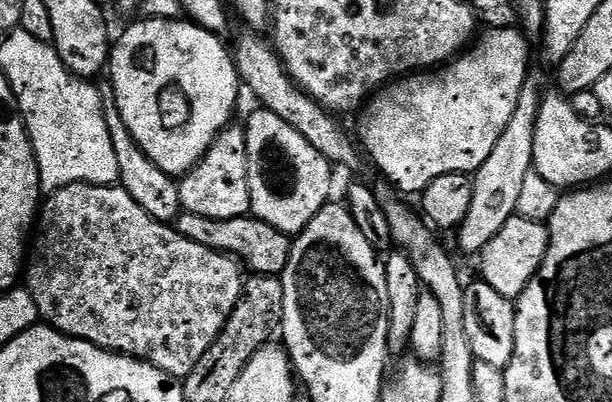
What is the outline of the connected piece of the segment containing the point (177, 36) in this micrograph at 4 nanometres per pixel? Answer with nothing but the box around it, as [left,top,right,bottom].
[110,17,242,179]

